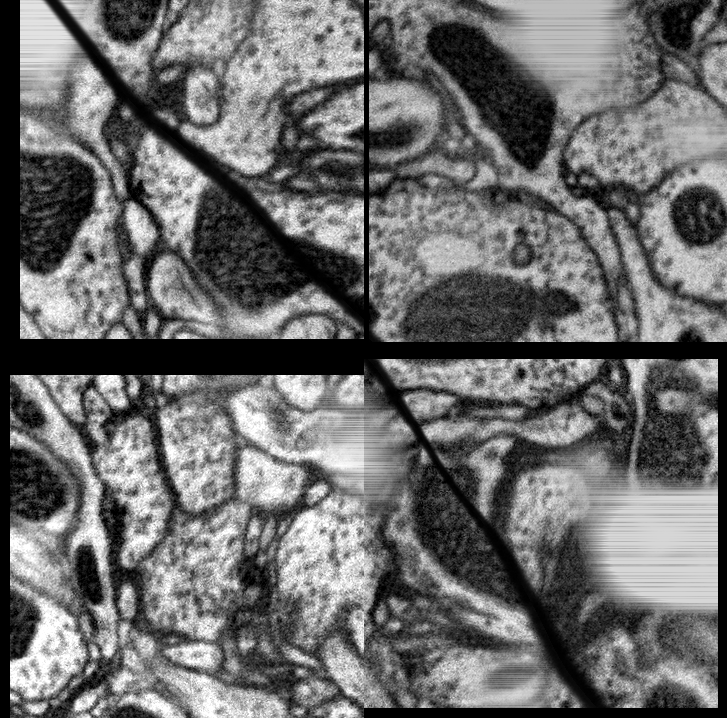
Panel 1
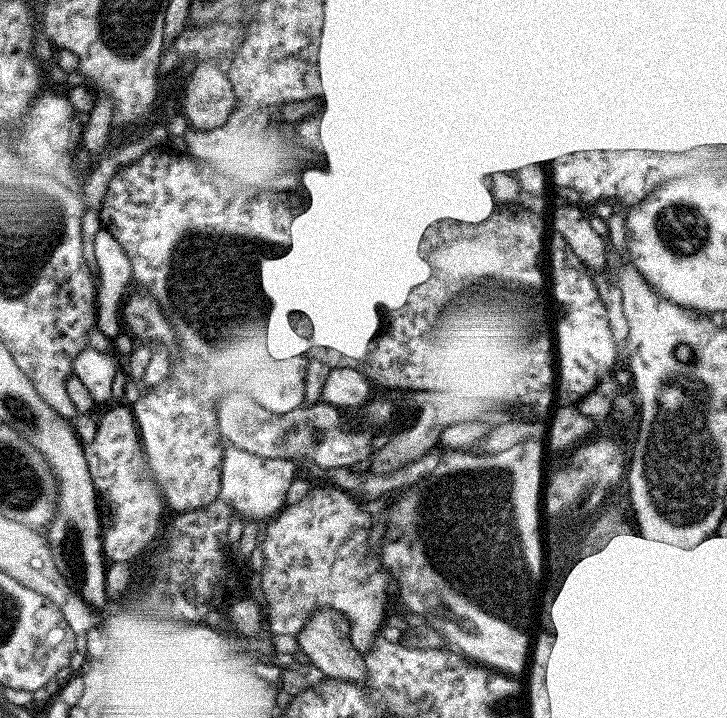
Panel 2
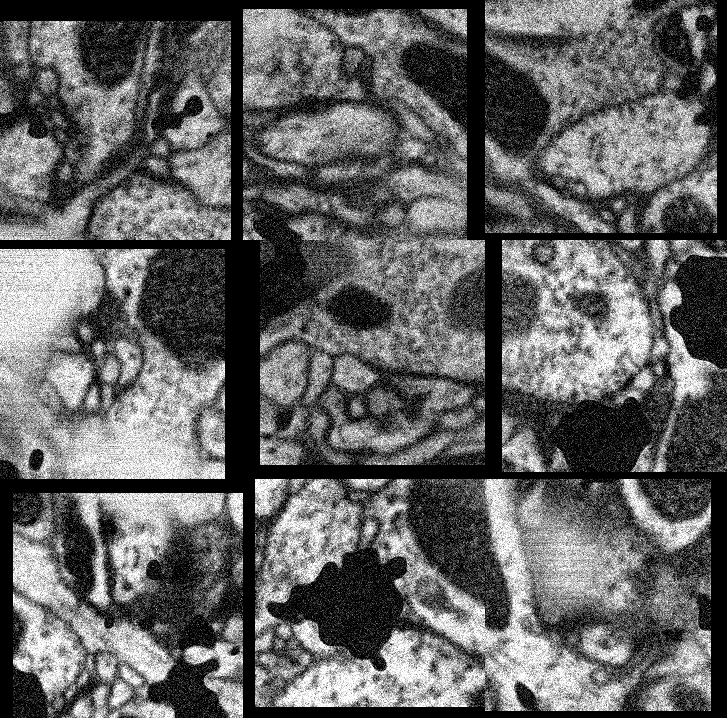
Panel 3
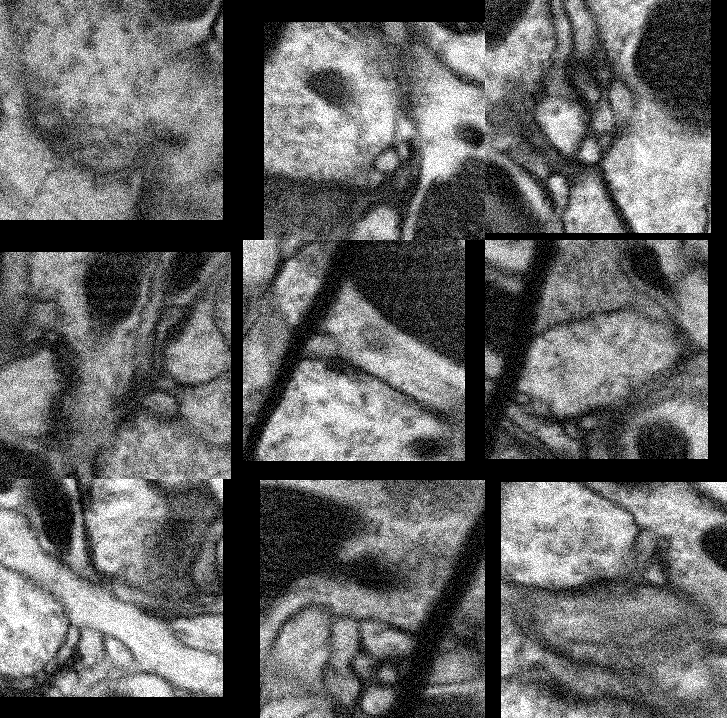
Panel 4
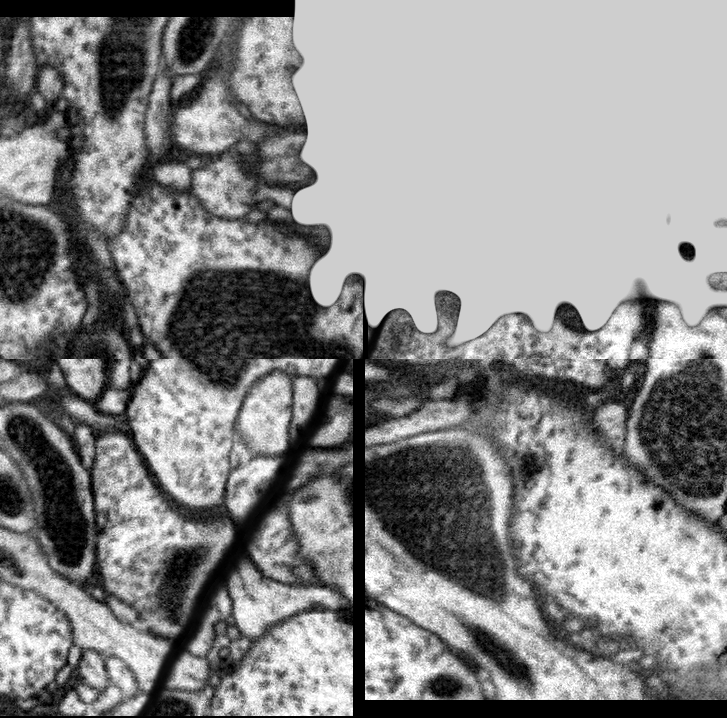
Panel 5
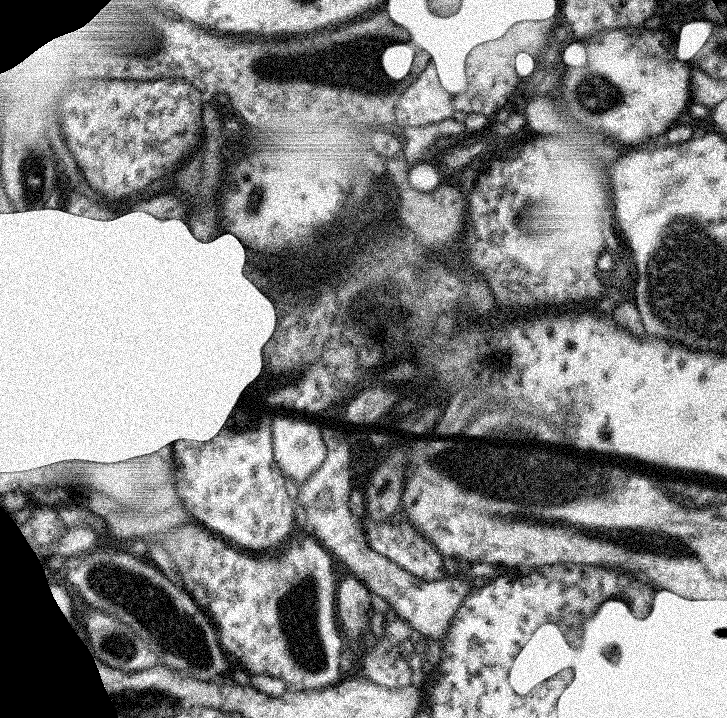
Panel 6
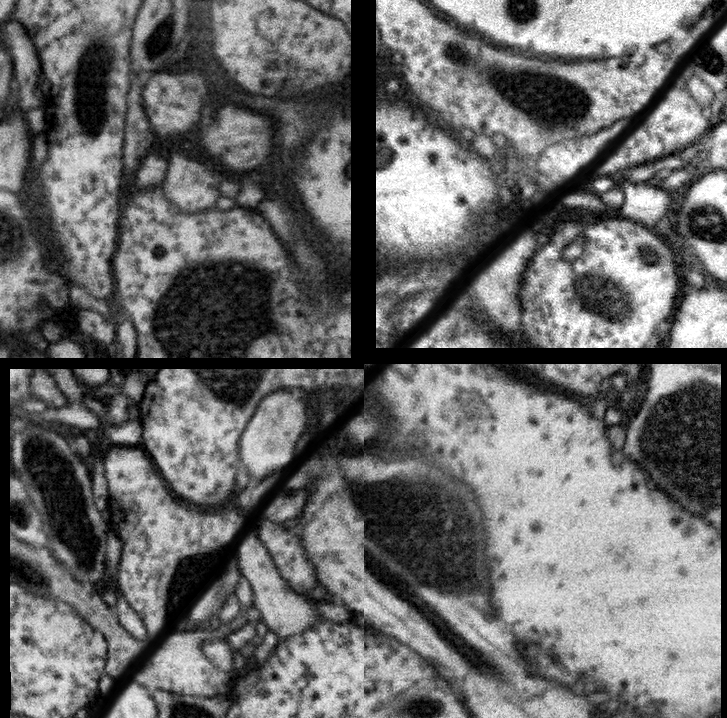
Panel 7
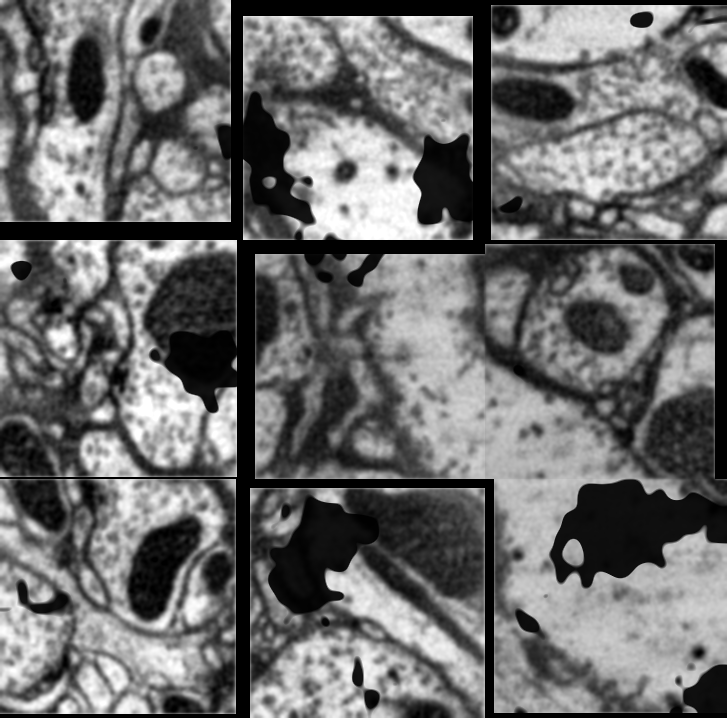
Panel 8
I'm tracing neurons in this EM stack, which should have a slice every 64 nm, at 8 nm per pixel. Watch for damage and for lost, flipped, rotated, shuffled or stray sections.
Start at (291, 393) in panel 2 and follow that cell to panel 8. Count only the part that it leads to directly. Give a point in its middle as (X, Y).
(232, 427)

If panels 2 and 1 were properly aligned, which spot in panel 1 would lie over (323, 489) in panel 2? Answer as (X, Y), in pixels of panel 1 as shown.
(338, 492)

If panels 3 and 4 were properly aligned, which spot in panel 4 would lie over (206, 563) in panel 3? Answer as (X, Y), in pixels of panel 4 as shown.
(191, 535)

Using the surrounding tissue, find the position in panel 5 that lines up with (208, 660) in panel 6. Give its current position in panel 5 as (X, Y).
(74, 556)

